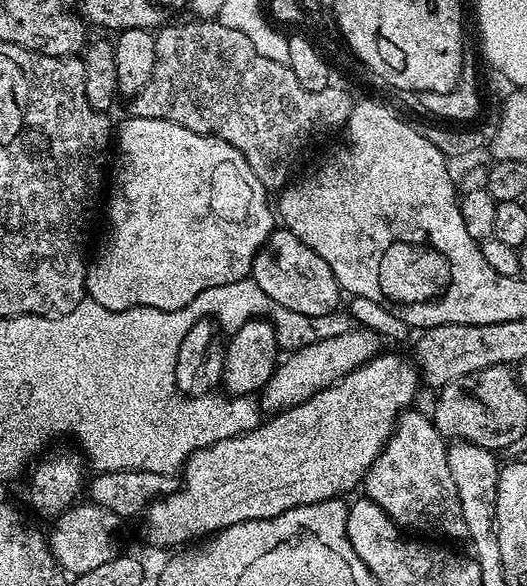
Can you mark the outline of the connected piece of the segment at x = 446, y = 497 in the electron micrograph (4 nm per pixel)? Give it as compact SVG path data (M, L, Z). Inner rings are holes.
M417 408L402 411L398 415L398 423L394 426L394 433L390 435L386 446L372 464L372 468L368 468L364 479L365 497L380 504L380 508L384 508L388 517L397 526L402 527L403 531L417 532L422 536L439 534L442 538L465 539L466 525L458 519L458 489L454 486L452 476L448 472L446 447L447 443L427 415L425 418Z

